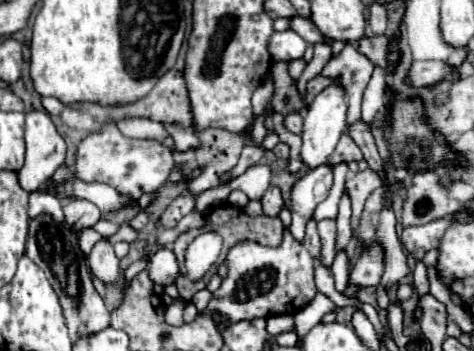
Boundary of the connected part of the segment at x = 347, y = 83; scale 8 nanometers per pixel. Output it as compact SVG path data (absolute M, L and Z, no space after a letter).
M346 44L344 50L332 56L332 60L320 72L320 76L328 78L342 76L342 84L348 90L348 124L360 118L360 102L372 70L372 62L366 56L358 54L350 44Z

